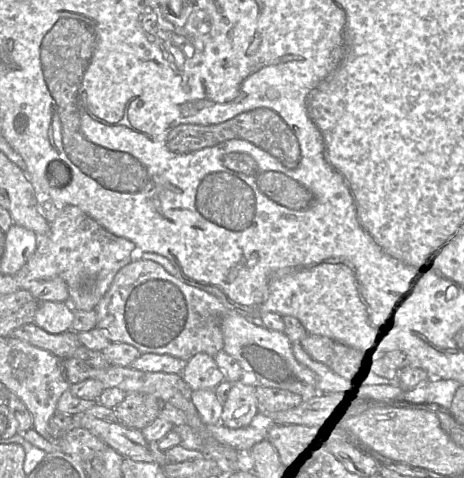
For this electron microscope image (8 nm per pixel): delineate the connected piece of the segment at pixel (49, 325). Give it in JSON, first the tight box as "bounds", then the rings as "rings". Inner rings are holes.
{"bounds":[34,301,74,334],"rings":[[[45,301],[38,304],[34,324],[51,334],[71,330],[74,310],[68,302]]]}

